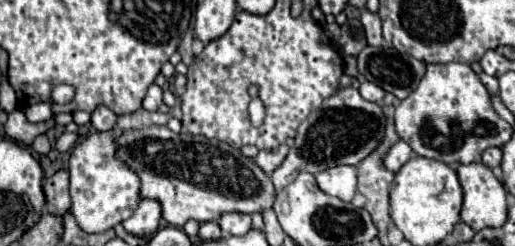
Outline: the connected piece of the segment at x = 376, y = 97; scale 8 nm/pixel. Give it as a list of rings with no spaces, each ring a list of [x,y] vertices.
[[[362,82],[360,84],[360,96],[368,102],[376,102],[376,104],[382,104],[382,98],[384,98],[384,90],[372,82]]]

